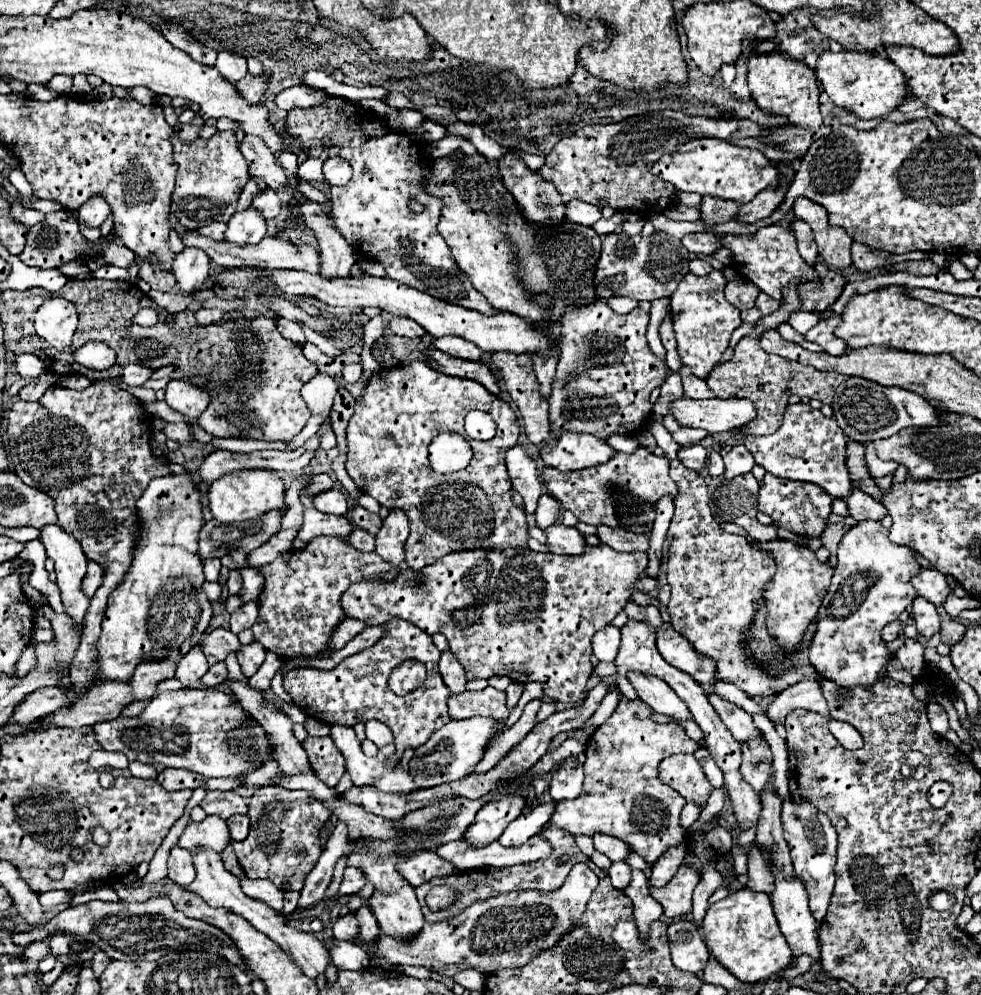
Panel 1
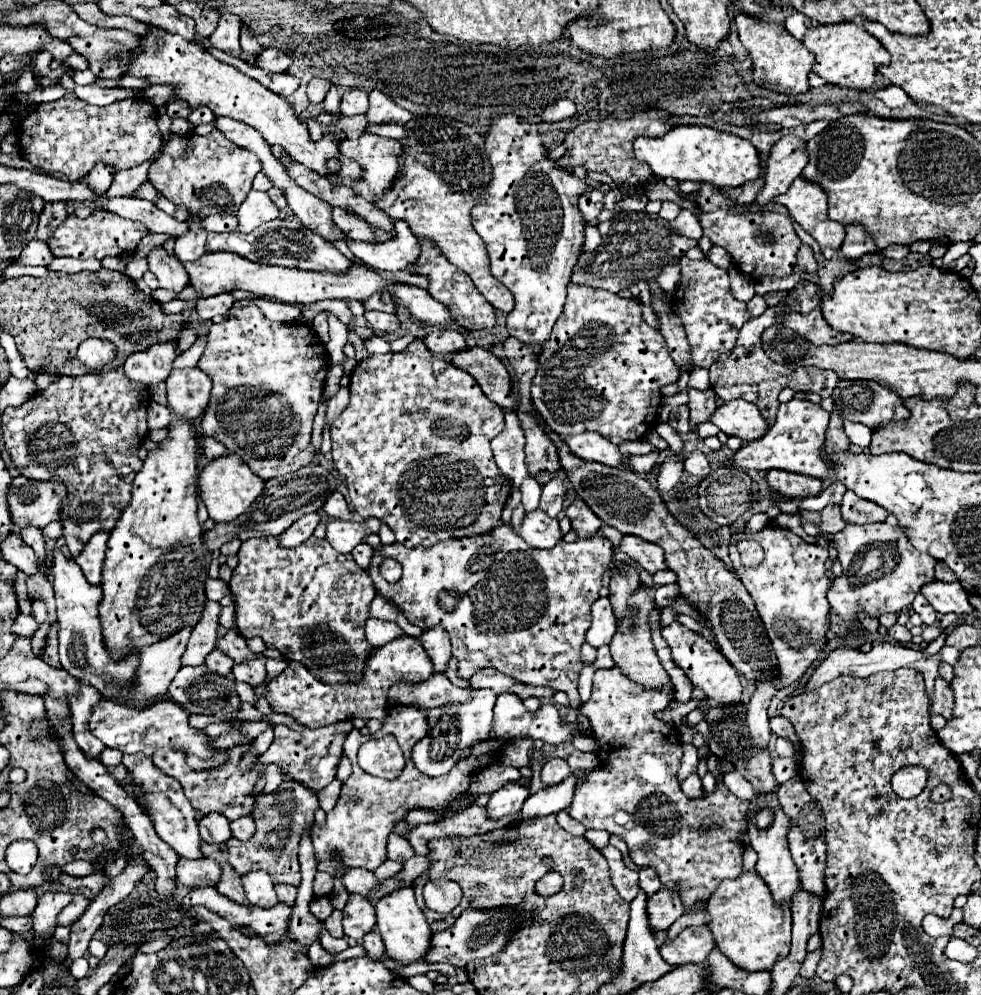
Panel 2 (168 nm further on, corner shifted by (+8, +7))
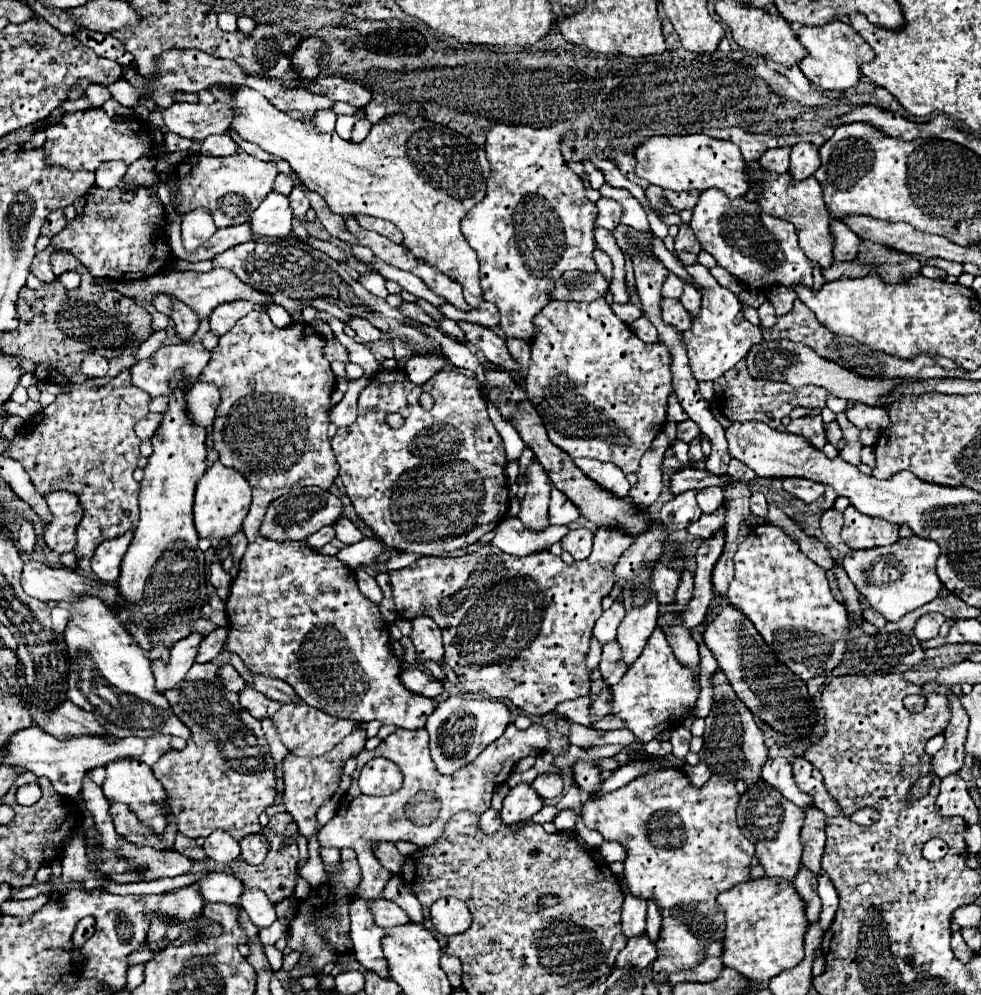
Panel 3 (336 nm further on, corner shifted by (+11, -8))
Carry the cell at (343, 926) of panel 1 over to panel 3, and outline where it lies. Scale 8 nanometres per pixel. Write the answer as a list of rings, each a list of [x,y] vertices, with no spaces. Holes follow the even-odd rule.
[[[354,899],[350,905],[352,929],[350,937],[354,943],[354,953],[364,971],[374,971],[382,979],[388,979],[388,961],[384,959],[380,939],[384,929],[376,927],[372,911],[368,911],[368,899]]]

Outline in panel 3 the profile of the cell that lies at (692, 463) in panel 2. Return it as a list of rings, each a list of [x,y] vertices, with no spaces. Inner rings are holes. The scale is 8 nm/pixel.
[[[706,487],[696,495],[696,501],[702,509],[702,513],[712,513],[720,503],[724,503],[724,491],[720,487]]]

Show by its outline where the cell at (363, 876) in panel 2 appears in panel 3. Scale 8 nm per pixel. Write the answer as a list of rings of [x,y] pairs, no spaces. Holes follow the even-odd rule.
[[[374,899],[372,903],[372,913],[376,919],[376,925],[390,929],[390,927],[398,927],[404,923],[410,923],[410,917],[406,915],[406,911],[402,907],[398,907],[392,901],[386,899]]]

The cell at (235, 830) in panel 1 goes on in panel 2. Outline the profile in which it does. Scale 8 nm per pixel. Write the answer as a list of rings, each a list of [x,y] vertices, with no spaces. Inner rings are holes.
[[[241,816],[239,820],[231,822],[231,832],[237,840],[249,840],[255,832],[255,822],[251,816]]]

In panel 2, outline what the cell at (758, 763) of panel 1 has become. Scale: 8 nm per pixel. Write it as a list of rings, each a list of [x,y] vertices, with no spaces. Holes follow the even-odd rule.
[[[769,522],[757,534],[747,534],[747,532],[733,534],[729,544],[729,554],[739,580],[745,584],[747,592],[755,602],[755,608],[765,624],[767,636],[777,656],[777,680],[763,680],[757,684],[755,694],[747,704],[747,716],[745,716],[753,746],[757,750],[765,750],[771,740],[771,728],[767,722],[769,720],[767,708],[771,698],[781,688],[799,680],[803,672],[821,654],[823,638],[827,632],[827,614],[829,614],[829,602],[825,598],[825,592],[829,588],[829,578],[825,574],[827,572],[825,560],[829,558],[829,552],[821,544],[809,544],[803,538],[795,536],[791,530],[781,528],[775,522]],[[739,540],[757,540],[765,550],[765,560],[757,568],[743,568],[737,564],[739,552],[735,548],[735,542]]]

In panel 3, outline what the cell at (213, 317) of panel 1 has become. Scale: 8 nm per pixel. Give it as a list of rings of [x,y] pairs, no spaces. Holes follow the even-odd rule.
[[[232,301],[232,303],[222,303],[216,307],[216,311],[210,315],[210,327],[214,333],[224,335],[226,331],[230,331],[236,321],[244,315],[248,315],[252,309],[256,309],[258,305],[248,303],[248,301]]]

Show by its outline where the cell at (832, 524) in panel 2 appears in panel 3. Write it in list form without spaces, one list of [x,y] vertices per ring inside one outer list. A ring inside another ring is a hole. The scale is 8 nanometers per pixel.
[[[830,509],[830,511],[824,511],[822,513],[822,519],[820,519],[820,529],[826,537],[826,541],[830,543],[830,547],[836,547],[838,551],[842,553],[848,553],[848,545],[842,541],[840,537],[840,529],[842,529],[842,513],[836,511],[836,509]]]

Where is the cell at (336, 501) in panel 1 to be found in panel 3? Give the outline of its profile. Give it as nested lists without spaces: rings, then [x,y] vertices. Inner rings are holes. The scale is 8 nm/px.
[[[346,517],[338,519],[338,521],[334,523],[334,527],[336,527],[336,537],[338,537],[342,543],[346,543],[346,545],[352,545],[352,543],[358,543],[360,539],[364,539],[362,531],[360,531],[350,519],[346,519]]]

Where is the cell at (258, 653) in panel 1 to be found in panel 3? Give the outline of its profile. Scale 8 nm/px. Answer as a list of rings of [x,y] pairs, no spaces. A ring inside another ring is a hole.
[[[244,687],[240,691],[240,705],[250,711],[252,717],[256,719],[266,719],[266,717],[272,717],[278,709],[280,709],[280,703],[276,701],[270,701],[266,695],[250,689],[250,687]]]

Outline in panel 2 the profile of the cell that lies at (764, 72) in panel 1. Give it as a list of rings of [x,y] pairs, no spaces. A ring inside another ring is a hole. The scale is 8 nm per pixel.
[[[737,12],[735,16],[735,26],[739,30],[739,40],[747,48],[749,58],[753,60],[753,82],[761,88],[783,92],[789,96],[797,96],[789,90],[799,90],[807,92],[809,90],[809,74],[813,70],[813,56],[807,52],[803,42],[795,40],[785,28],[759,22],[743,12]]]

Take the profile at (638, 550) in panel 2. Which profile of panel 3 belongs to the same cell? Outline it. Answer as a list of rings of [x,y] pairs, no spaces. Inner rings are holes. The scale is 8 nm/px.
[[[658,561],[658,565],[652,569],[652,585],[660,603],[674,603],[674,595],[680,585],[680,573]]]

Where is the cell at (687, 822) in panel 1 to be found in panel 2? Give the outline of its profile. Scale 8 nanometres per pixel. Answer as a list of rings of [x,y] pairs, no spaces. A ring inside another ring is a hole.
[[[691,774],[691,778],[681,784],[681,790],[685,792],[685,796],[687,796],[689,800],[703,798],[703,794],[705,794],[705,792],[703,792],[703,786],[701,786],[701,778],[699,778],[697,774]]]

